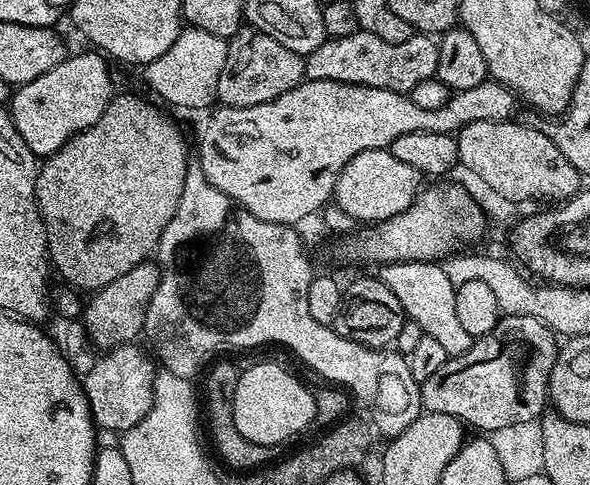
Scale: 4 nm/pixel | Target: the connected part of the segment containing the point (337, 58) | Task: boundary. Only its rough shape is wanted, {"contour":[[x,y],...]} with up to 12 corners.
{"contour":[[415,32],[327,38],[306,78],[409,94],[438,72],[438,44]]}

